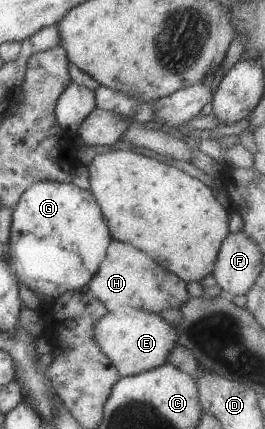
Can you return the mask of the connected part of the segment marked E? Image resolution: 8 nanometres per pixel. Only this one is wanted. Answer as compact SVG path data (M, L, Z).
M128 306L116 312L107 311L95 323L94 339L121 377L136 375L165 364L171 349L178 342L176 327L160 315Z

